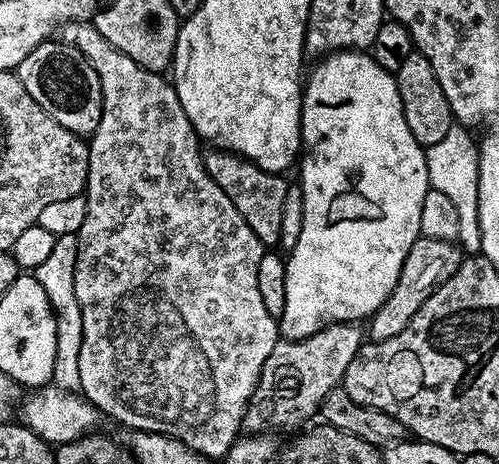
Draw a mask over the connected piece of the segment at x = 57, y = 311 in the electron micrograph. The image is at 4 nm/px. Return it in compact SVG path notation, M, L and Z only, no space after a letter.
M60 234L56 248L36 272L38 283L46 287L46 295L56 320L56 364L53 385L61 390L77 391L80 387L80 344L82 343L82 313L80 300L76 300L76 256L78 239L72 234Z

